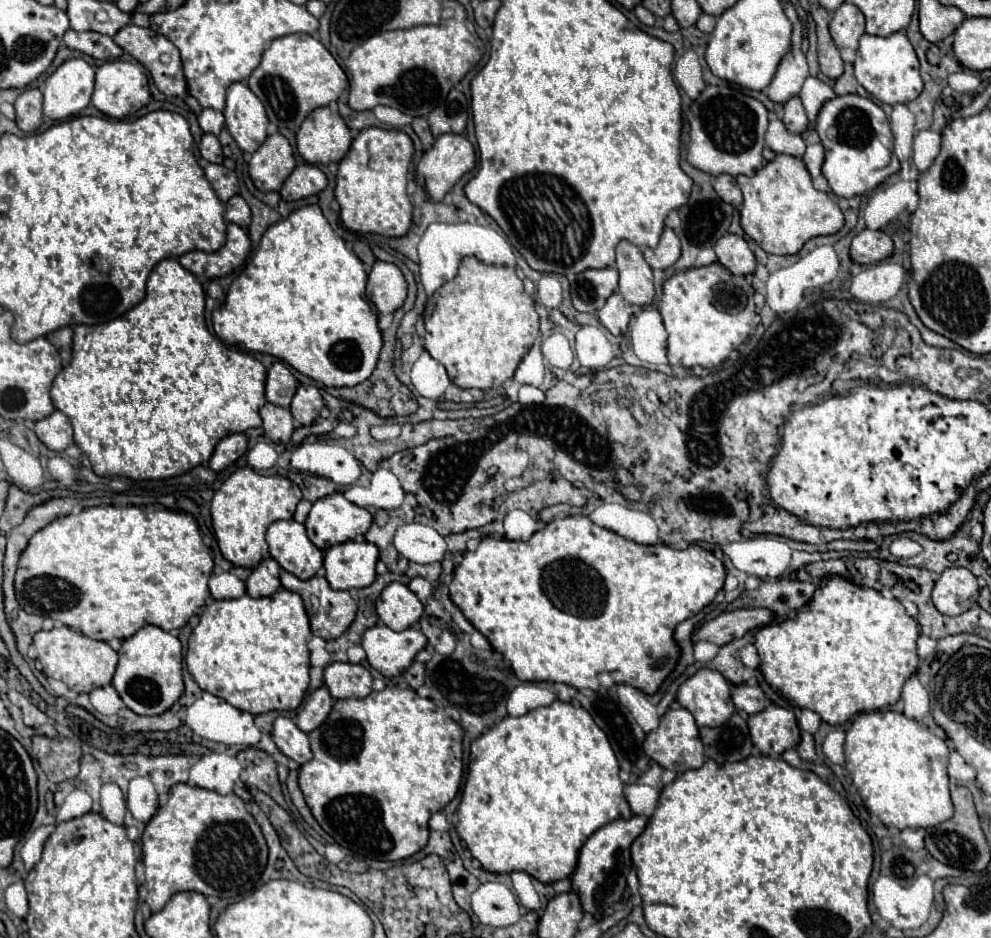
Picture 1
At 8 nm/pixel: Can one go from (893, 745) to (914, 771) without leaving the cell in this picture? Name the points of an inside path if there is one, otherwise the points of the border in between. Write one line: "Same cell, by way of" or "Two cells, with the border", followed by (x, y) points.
Same cell, by way of (902, 757)

